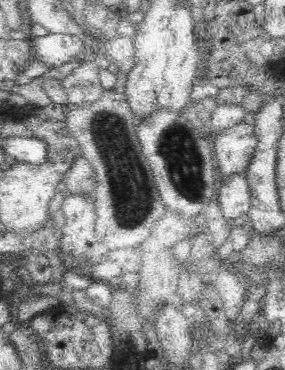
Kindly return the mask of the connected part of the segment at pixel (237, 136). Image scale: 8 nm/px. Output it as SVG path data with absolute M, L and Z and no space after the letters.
M246 119L233 128L217 133L217 138L213 141L214 158L223 183L235 175L247 173L257 148L257 140L254 123Z

